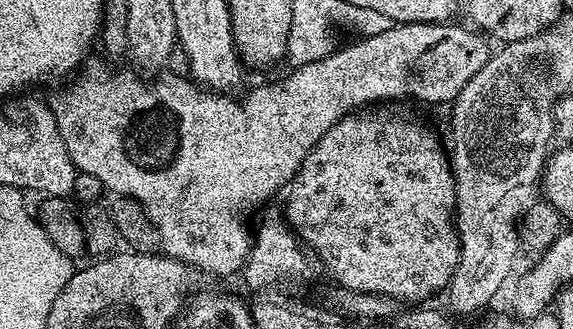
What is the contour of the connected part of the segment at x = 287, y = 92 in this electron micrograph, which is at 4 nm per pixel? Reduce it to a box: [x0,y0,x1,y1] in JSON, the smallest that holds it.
[50,22,490,274]

